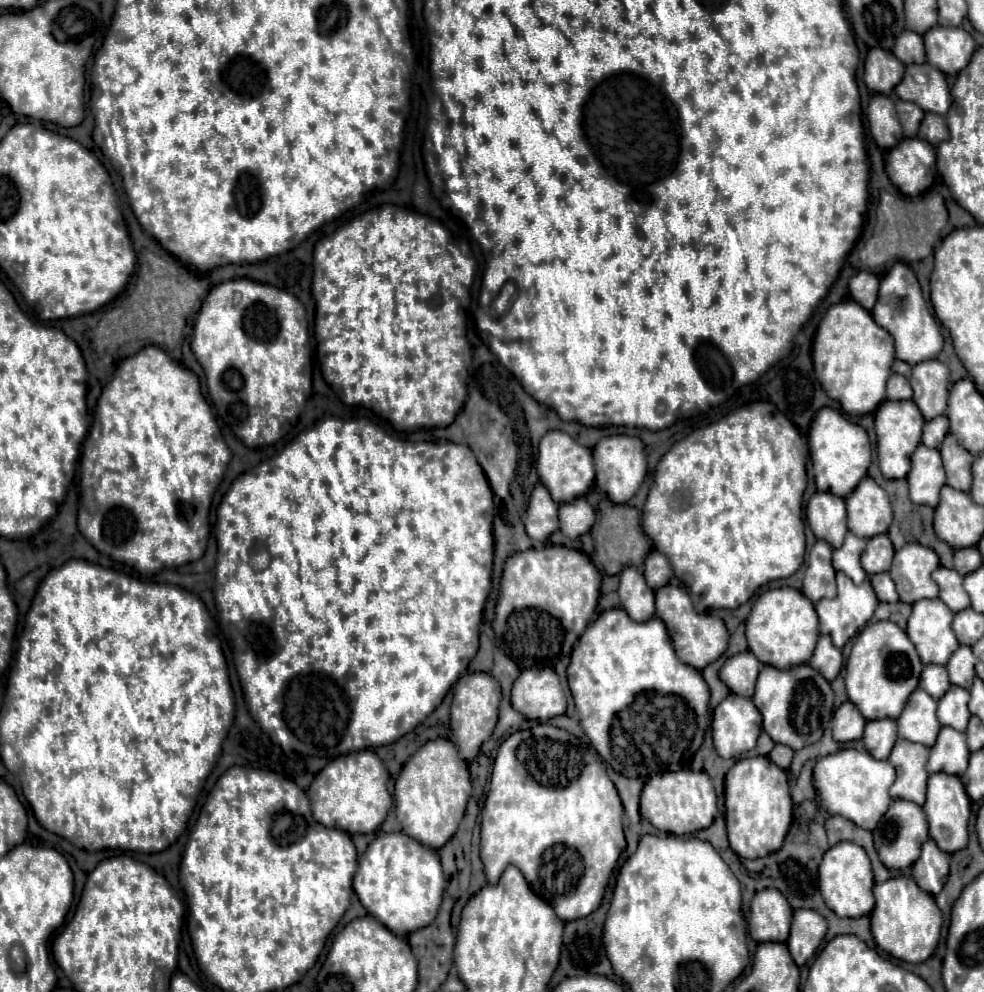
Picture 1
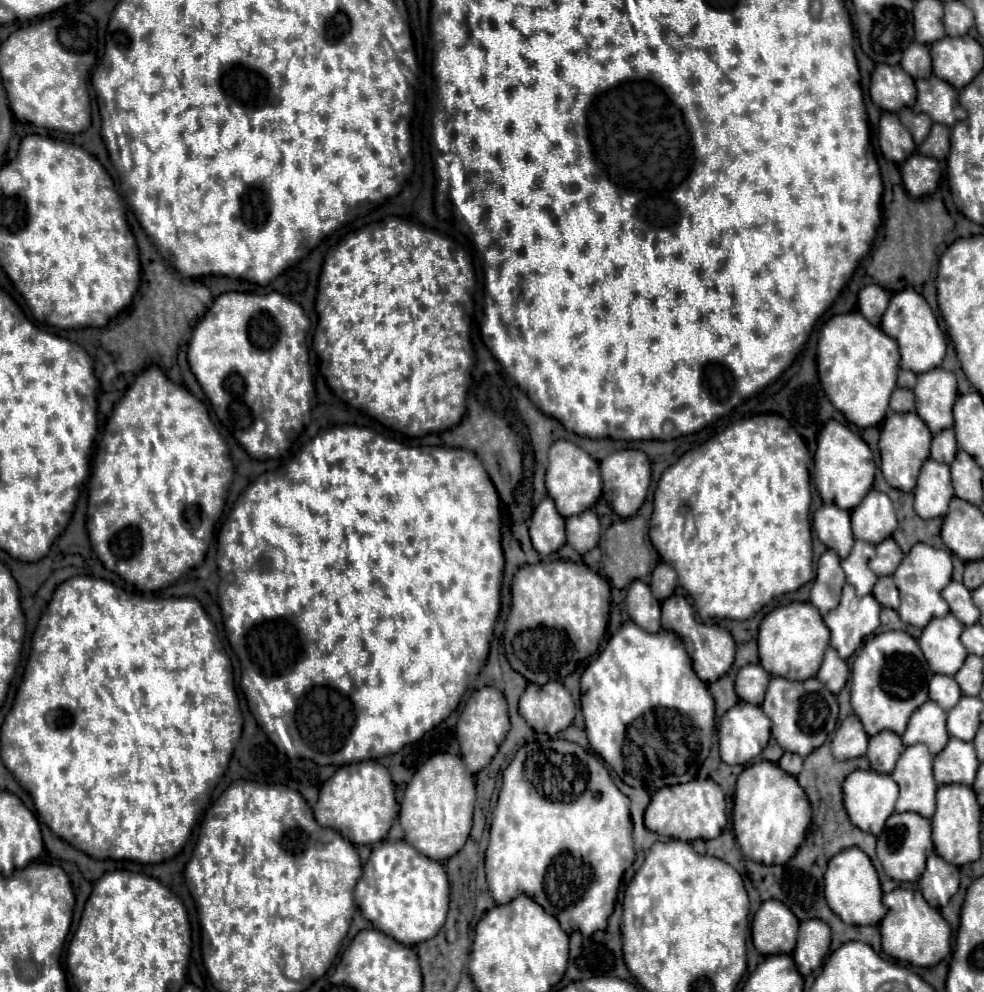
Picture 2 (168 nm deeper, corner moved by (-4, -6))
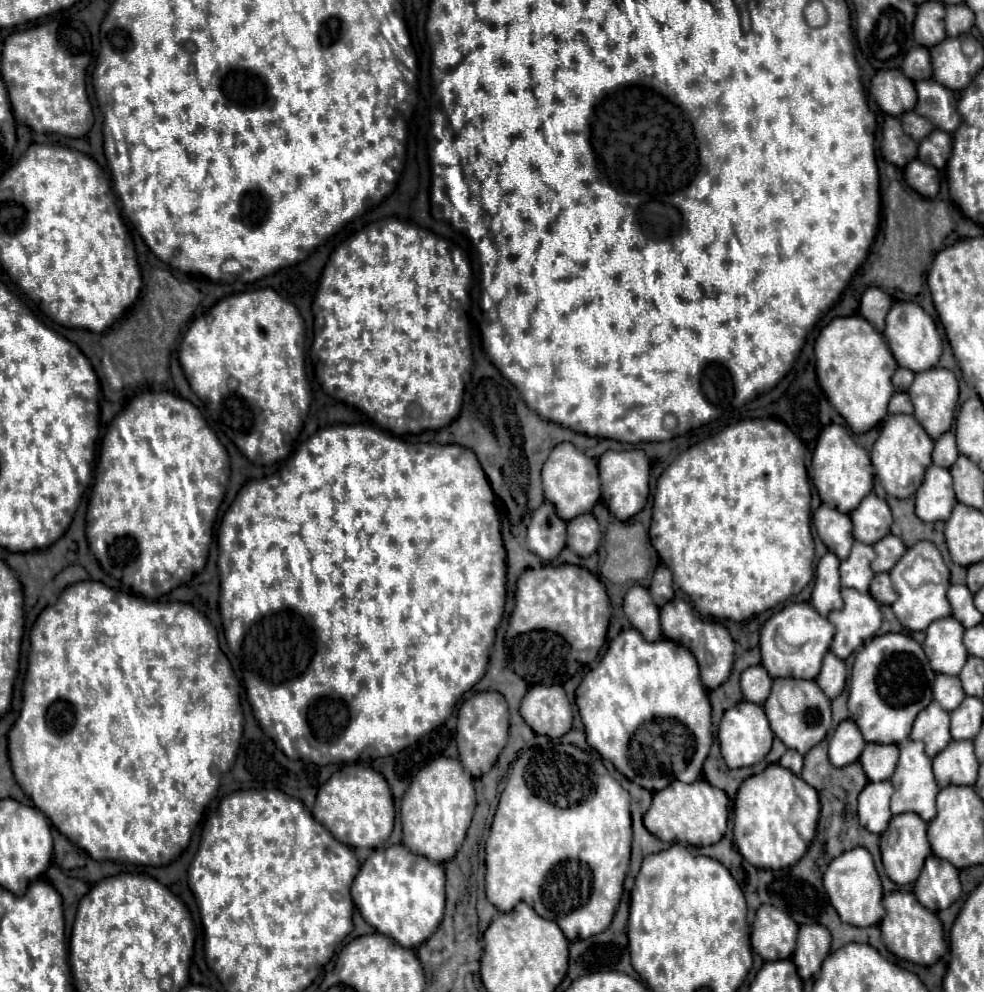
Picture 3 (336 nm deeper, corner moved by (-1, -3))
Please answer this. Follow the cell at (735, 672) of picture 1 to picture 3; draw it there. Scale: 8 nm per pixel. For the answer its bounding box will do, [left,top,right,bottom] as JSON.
[741,665,773,705]

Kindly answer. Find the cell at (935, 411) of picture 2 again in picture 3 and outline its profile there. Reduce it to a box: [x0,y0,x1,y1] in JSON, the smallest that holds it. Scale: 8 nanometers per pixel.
[909,367,959,439]

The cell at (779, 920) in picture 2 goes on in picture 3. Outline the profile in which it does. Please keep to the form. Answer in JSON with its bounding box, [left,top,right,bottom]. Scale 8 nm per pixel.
[751,905,799,961]

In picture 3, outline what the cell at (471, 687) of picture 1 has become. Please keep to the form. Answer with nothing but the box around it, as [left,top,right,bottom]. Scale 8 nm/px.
[455,691,509,777]

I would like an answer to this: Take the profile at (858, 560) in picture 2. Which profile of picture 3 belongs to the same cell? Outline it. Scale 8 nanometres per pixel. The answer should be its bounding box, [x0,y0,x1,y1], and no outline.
[839,541,875,593]

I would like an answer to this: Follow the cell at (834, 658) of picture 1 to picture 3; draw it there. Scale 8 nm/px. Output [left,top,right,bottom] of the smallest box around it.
[817,651,847,699]

